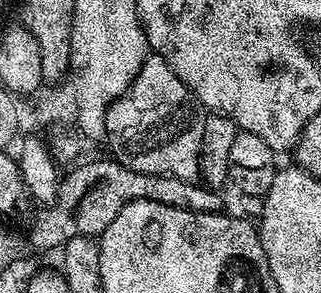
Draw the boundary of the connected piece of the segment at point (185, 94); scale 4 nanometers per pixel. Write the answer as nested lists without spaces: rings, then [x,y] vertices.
[[[149,54],[127,96],[113,104],[106,121],[106,143],[112,146],[111,158],[126,169],[147,175],[173,175],[175,179],[192,181],[200,174],[200,153],[204,150],[205,108],[201,107],[195,93],[181,81],[178,73],[166,65],[160,55]]]

